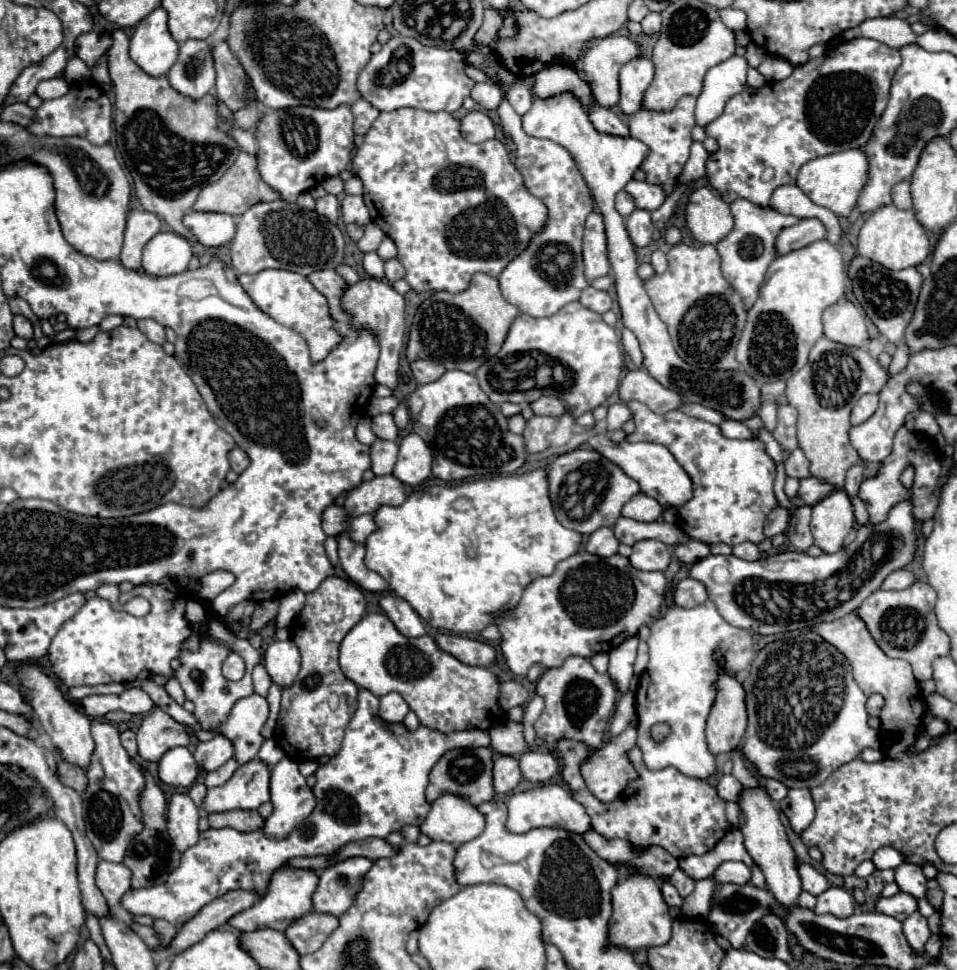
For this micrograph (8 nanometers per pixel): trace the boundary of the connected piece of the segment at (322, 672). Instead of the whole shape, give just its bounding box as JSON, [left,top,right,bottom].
[275,576,365,762]

